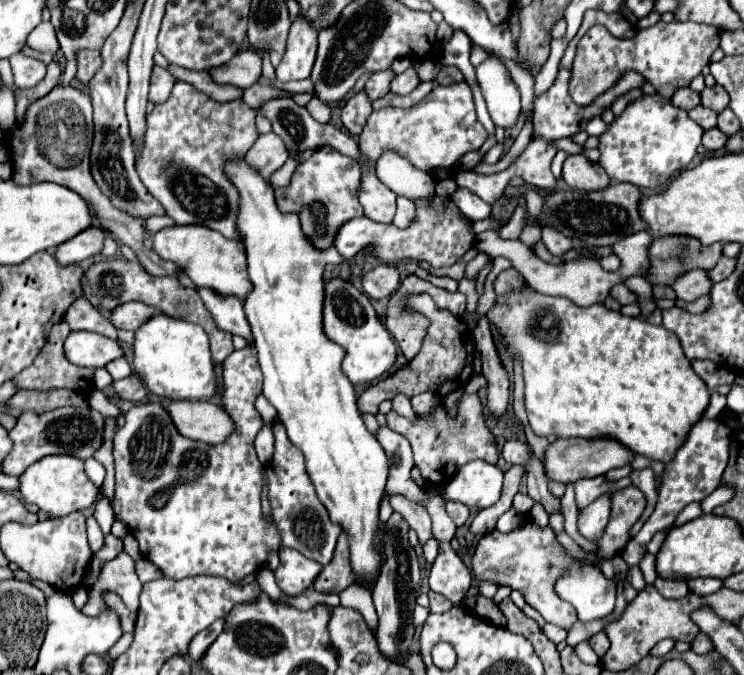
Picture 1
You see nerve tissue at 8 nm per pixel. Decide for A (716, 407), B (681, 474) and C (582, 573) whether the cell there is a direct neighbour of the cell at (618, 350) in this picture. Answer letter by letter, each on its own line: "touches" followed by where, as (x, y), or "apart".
A: touches (707, 405)
B: touches (683, 442)
C: apart

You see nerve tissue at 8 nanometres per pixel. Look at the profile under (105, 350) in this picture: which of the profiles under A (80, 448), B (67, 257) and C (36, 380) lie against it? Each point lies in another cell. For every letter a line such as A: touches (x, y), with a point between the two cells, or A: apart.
A: apart
B: apart
C: touches (70, 360)

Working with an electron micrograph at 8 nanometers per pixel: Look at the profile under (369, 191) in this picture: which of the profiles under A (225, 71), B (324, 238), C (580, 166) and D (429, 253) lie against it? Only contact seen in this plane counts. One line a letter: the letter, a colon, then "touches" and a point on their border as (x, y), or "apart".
A: apart
B: touches (358, 194)
C: apart
D: touches (376, 220)

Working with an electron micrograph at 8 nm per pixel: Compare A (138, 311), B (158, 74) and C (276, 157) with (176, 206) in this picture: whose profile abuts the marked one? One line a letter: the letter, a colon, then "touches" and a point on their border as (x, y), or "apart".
A: apart
B: touches (169, 95)
C: touches (251, 146)

